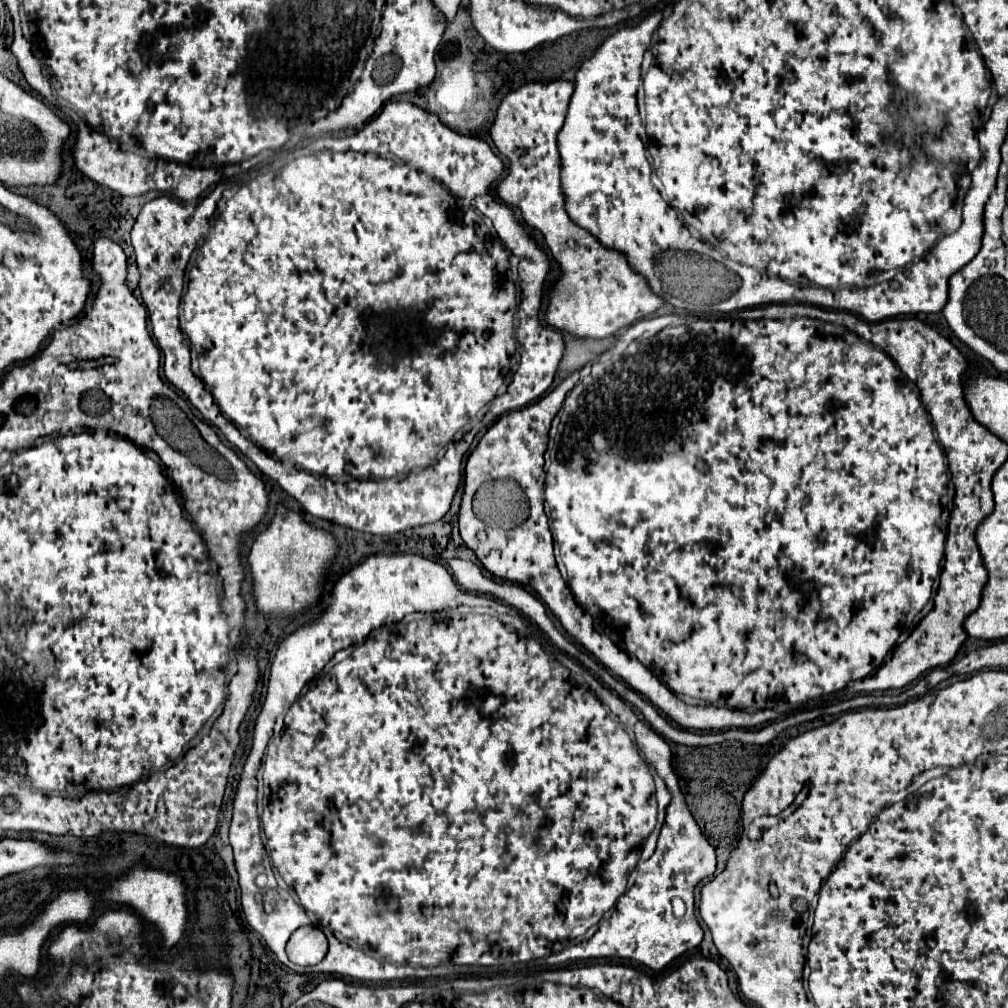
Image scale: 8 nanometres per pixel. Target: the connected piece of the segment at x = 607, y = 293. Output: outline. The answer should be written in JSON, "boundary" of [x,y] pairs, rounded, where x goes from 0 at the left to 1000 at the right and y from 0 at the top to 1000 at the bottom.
{"boundary":[[[564,80],[525,82],[525,84],[517,86],[517,88],[513,88],[511,92],[503,94],[497,100],[495,110],[493,110],[493,118],[491,118],[489,126],[487,126],[487,134],[489,134],[489,140],[491,140],[493,148],[507,160],[507,170],[495,182],[495,195],[501,201],[513,205],[517,209],[517,213],[519,213],[519,219],[525,225],[535,227],[535,231],[539,233],[539,237],[541,237],[541,241],[545,245],[545,251],[549,253],[549,257],[557,265],[557,271],[559,273],[557,273],[553,285],[547,289],[547,301],[545,301],[545,309],[543,309],[543,320],[547,324],[551,324],[551,326],[564,328],[564,330],[568,330],[572,334],[592,334],[592,336],[598,336],[598,334],[604,334],[604,332],[612,330],[616,324],[622,324],[628,318],[635,316],[625,323],[608,342],[607,346],[609,345],[611,350],[618,350],[620,344],[626,338],[634,336],[636,330],[640,330],[640,324],[644,324],[642,318],[660,314],[660,316],[656,316],[652,320],[652,326],[654,326],[654,324],[664,322],[663,315],[665,313],[669,316],[667,322],[674,322],[678,318],[678,315],[671,313],[671,312],[663,312],[644,316],[636,316],[636,314],[644,313],[657,305],[659,303],[658,297],[647,291],[646,287],[644,288],[640,277],[636,277],[636,275],[632,275],[632,273],[628,273],[624,269],[624,263],[620,263],[620,257],[616,257],[616,253],[612,253],[610,249],[604,249],[602,245],[596,245],[592,241],[592,237],[588,237],[580,227],[568,223],[568,219],[564,217],[564,213],[561,213],[559,193],[557,193],[557,184],[555,184],[555,152],[553,152],[553,144],[551,142],[553,142],[553,132],[559,126],[559,120],[561,120],[561,114],[563,114],[563,102],[566,98],[566,92],[568,92],[568,82],[564,82]]]}

